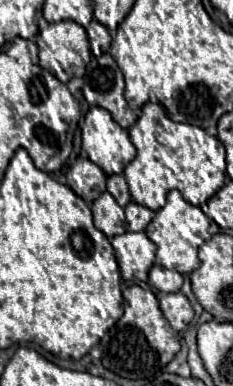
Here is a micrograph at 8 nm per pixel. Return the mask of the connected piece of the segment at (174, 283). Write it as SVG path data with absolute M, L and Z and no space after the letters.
M154 265L150 269L150 279L148 281L156 291L162 291L162 293L176 293L182 287L182 275L178 271L164 269L160 265Z

